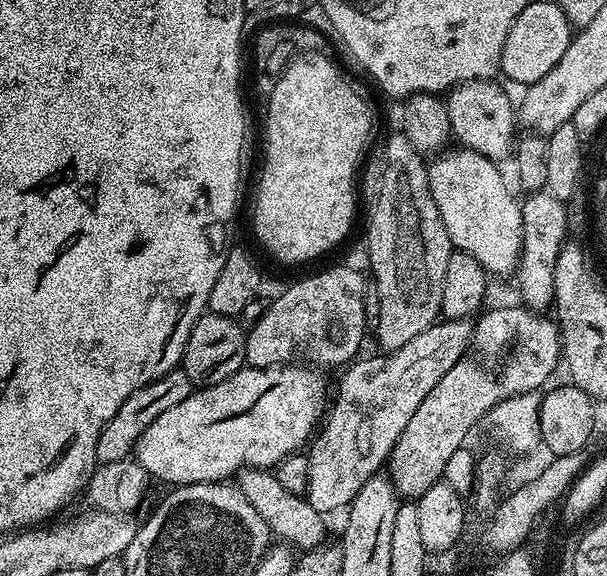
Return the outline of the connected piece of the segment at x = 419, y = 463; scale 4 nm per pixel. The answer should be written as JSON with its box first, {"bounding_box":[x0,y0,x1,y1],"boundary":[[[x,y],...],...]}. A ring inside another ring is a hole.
{"bounding_box":[386,305,562,500],"boundary":[[[523,305],[500,306],[497,310],[485,309],[475,319],[472,328],[472,342],[467,352],[430,388],[426,400],[418,404],[418,412],[410,416],[406,432],[396,441],[392,457],[386,463],[387,473],[396,486],[396,493],[401,499],[415,500],[422,497],[426,488],[434,488],[436,482],[444,477],[444,469],[450,456],[465,445],[464,437],[479,424],[482,418],[487,419],[499,402],[513,398],[515,394],[530,394],[539,391],[540,385],[551,376],[562,362],[562,343],[559,325],[543,313],[525,308]]]}

